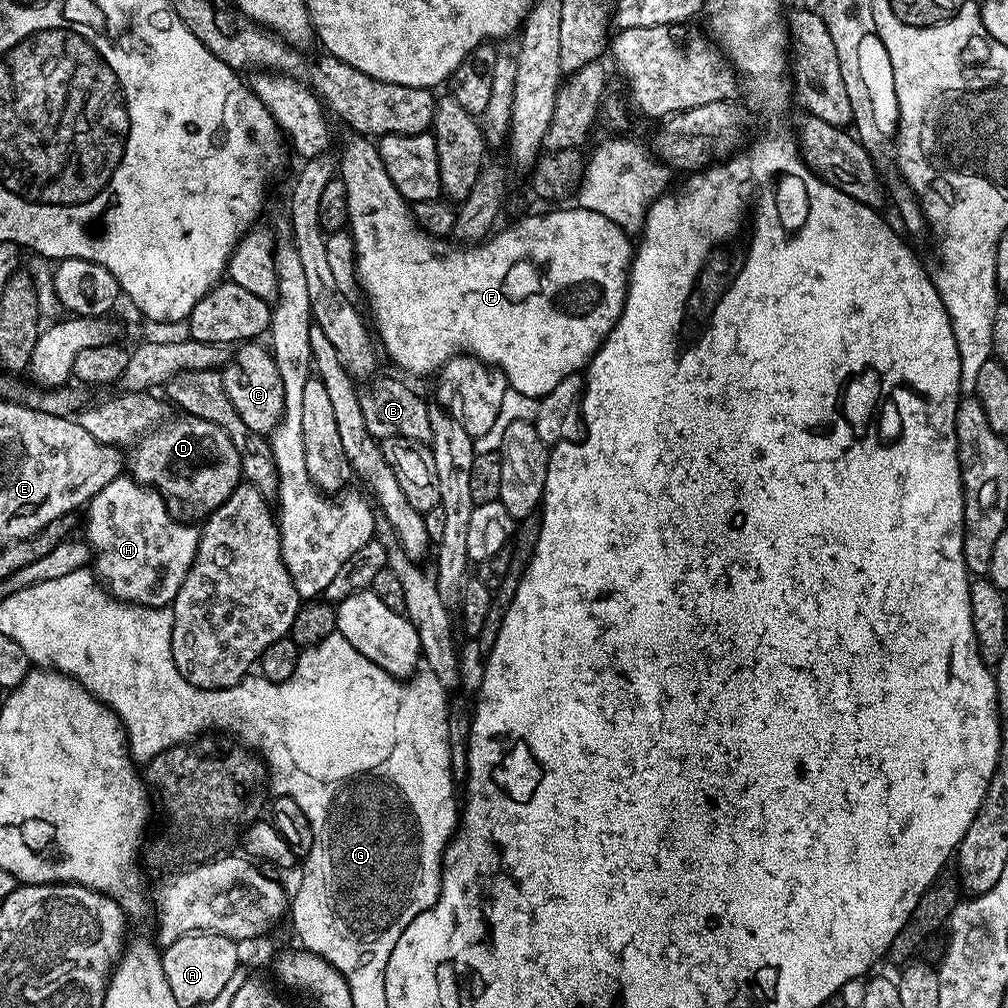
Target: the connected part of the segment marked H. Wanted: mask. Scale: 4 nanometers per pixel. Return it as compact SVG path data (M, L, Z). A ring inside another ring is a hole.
M121 474L114 478L114 482L102 486L102 490L98 490L98 494L88 501L88 521L84 524L83 535L94 553L95 575L109 596L123 600L125 604L140 604L144 608L167 608L178 594L182 582L186 582L186 574L191 570L200 546L201 529L175 520L167 503L169 501L155 488L140 484L128 474Z

